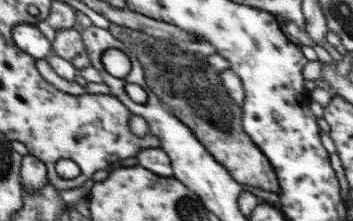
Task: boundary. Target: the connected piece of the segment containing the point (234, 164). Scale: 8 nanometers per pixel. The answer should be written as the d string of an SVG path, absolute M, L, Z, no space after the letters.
M112 23L107 30L116 38L122 41L131 57L138 58L142 62L143 72L148 87L162 101L164 107L170 114L174 114L189 127L190 132L197 138L199 143L212 155L218 163L230 173L230 176L240 185L249 185L264 191L272 191L279 195L280 185L270 163L270 160L256 147L254 141L246 135L242 127L242 108L238 107L228 90L223 86L219 75L221 71L212 69L207 64L205 56L200 54L188 54L183 52L175 43L165 39L156 39L142 31L130 29L122 25Z

